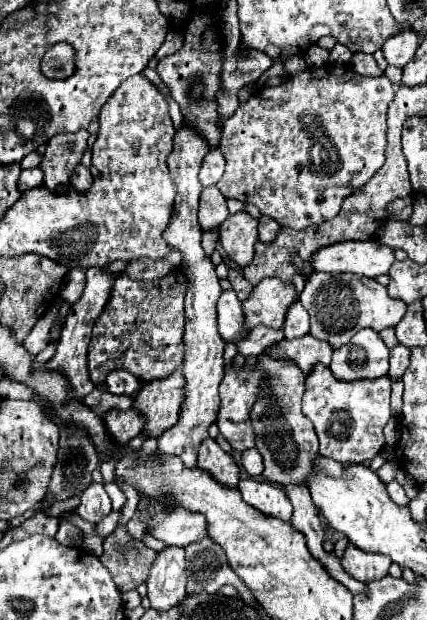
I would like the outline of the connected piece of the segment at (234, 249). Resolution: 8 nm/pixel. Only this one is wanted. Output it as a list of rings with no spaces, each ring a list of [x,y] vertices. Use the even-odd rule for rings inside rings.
[[[247,212],[229,214],[221,224],[219,242],[233,262],[247,266],[255,254],[253,244],[257,242],[257,220]]]

